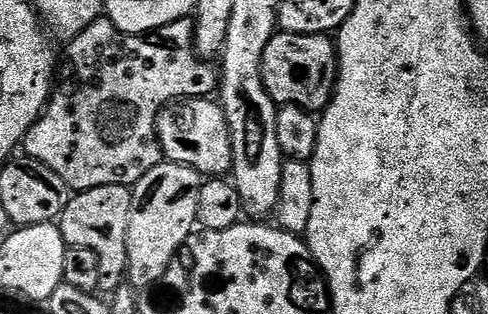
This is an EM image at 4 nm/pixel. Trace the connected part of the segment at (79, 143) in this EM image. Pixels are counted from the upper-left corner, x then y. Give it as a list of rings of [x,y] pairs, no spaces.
[[[99,17],[91,27],[85,27],[79,35],[73,36],[67,43],[70,44],[66,47],[66,64],[63,67],[61,64],[57,68],[56,82],[53,84],[50,99],[42,110],[42,116],[30,126],[24,138],[25,154],[36,160],[40,165],[52,169],[52,173],[56,173],[56,177],[60,177],[60,181],[64,181],[67,189],[74,193],[87,191],[88,189],[100,189],[104,185],[120,185],[121,187],[133,188],[134,184],[140,181],[140,177],[144,177],[144,173],[148,173],[148,169],[156,169],[156,165],[164,162],[162,146],[158,144],[156,134],[159,111],[167,103],[180,99],[201,99],[213,96],[220,83],[219,72],[215,68],[213,71],[210,68],[211,64],[195,50],[194,24],[189,18],[178,19],[176,22],[164,25],[160,30],[149,32],[147,35],[124,35],[109,19]]]

